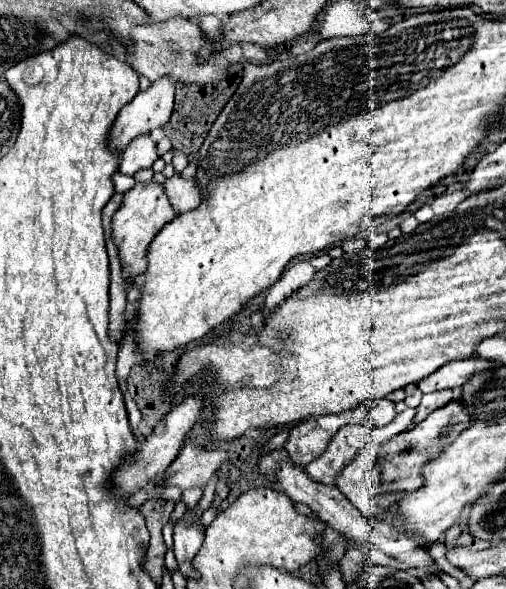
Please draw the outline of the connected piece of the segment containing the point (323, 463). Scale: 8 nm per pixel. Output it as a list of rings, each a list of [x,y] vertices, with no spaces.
[[[344,426],[340,428],[334,438],[330,440],[328,448],[324,450],[322,456],[318,456],[316,460],[312,460],[306,466],[308,476],[314,482],[322,482],[322,484],[330,484],[336,486],[336,478],[338,474],[358,456],[360,448],[356,444],[356,430],[358,426]]]

